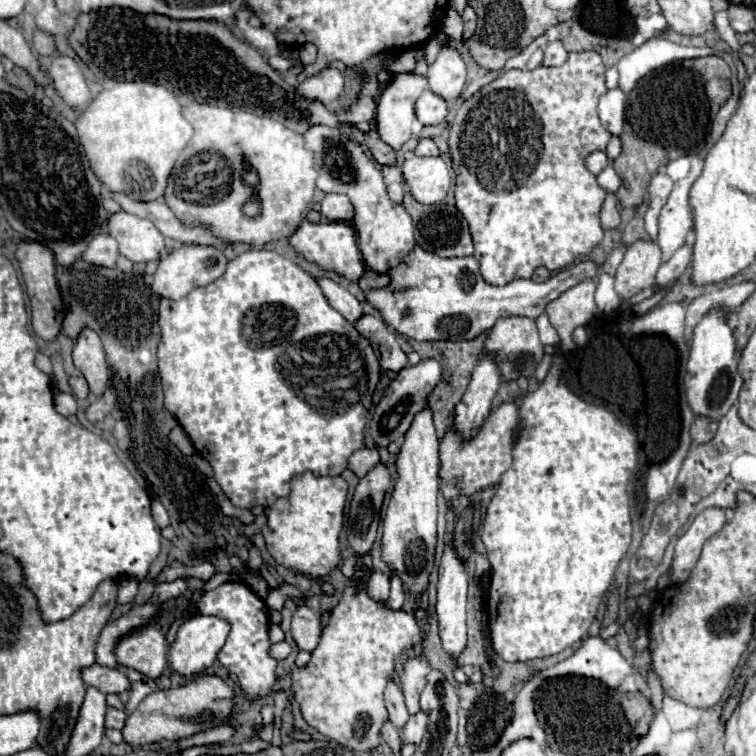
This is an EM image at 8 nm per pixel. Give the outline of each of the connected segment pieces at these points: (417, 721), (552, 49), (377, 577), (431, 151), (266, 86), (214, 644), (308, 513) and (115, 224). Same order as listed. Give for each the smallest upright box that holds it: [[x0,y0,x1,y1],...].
[[400,713,428,743],[544,41,568,67],[366,573,390,605],[414,139,440,157],[68,7,396,165],[166,615,230,677],[262,473,348,577],[106,213,164,263]]

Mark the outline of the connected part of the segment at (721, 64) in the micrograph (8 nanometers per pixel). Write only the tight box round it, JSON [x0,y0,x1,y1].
[614,55,730,207]

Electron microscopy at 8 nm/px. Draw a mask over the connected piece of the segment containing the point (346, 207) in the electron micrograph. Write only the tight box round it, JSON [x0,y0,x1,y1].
[320,193,354,221]

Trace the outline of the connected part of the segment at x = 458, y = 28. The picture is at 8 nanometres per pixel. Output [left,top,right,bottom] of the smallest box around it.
[442,9,464,41]

